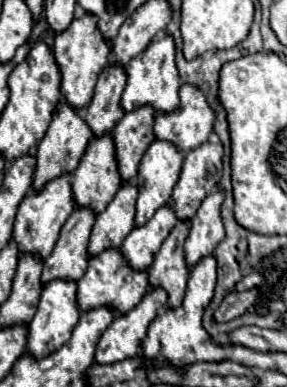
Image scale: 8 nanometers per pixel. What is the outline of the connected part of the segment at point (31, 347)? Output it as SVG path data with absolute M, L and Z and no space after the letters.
M65 280L49 282L43 288L41 300L37 304L37 312L27 328L27 352L29 354L35 354L35 358L45 358L47 354L51 354L51 350L59 350L59 346L63 346L67 338L71 338L71 330L75 328L75 322L79 320L79 306L77 306L75 292L77 292L75 282L65 282Z

